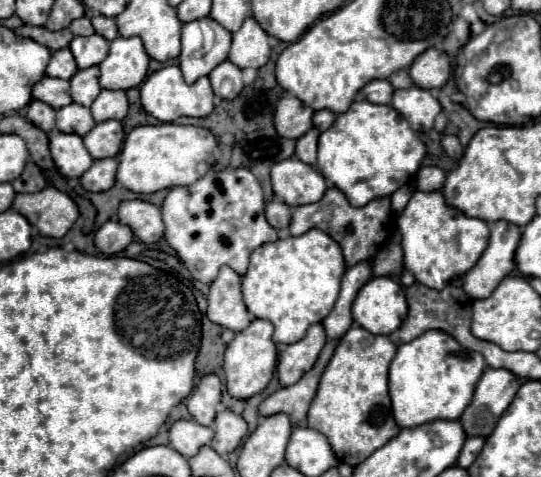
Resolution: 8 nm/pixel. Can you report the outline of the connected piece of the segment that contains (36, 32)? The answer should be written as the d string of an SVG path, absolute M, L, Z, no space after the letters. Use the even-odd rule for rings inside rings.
M22 25L22 27L16 29L16 33L18 33L20 37L34 39L36 43L48 47L50 51L64 49L64 47L68 47L68 43L74 39L74 35L72 35L68 29L50 31L50 29L46 29L46 27L34 27L34 25Z

